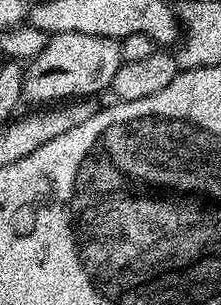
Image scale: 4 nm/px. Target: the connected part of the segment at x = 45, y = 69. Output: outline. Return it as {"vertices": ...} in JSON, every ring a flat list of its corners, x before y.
{"vertices":[[60,33,47,38,44,49,24,67,23,100,27,104,52,105,57,101,72,101,77,97,94,97,97,91,106,91,116,69,122,64,122,44,108,37,88,33]]}

